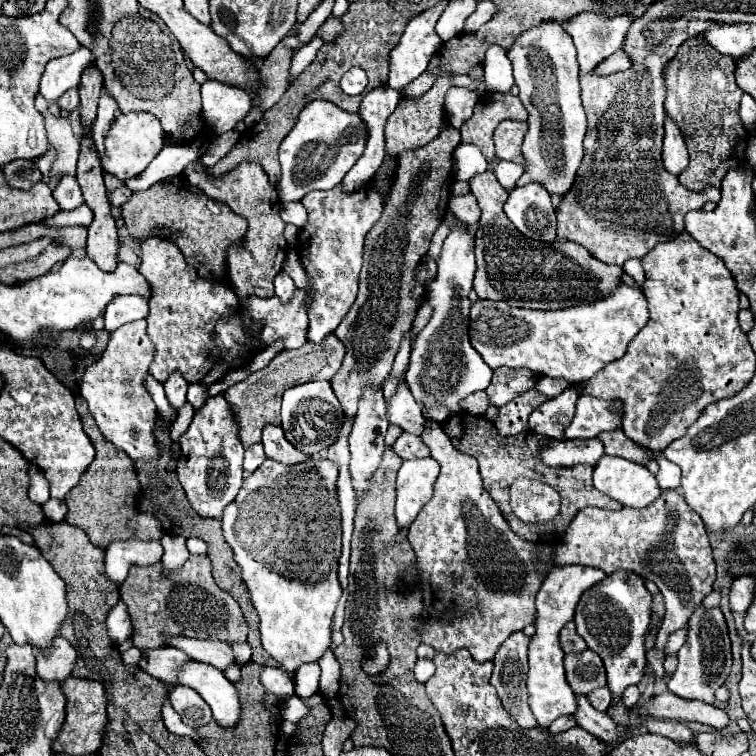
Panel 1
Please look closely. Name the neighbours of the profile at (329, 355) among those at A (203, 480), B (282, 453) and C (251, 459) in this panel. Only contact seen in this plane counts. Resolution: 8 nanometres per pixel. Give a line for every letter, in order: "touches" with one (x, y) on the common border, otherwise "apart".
A: touches (235, 419)
B: touches (265, 426)
C: touches (252, 443)

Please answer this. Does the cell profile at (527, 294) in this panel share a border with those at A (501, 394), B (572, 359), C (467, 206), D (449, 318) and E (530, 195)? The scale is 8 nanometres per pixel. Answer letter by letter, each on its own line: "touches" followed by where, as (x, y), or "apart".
A: apart
B: touches (548, 309)
C: touches (478, 204)
D: touches (475, 261)
E: touches (517, 228)

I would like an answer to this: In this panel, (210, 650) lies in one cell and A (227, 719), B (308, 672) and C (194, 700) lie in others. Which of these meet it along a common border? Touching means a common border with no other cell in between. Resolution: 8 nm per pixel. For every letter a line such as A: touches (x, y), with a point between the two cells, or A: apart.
A: touches (206, 663)
B: apart
C: apart

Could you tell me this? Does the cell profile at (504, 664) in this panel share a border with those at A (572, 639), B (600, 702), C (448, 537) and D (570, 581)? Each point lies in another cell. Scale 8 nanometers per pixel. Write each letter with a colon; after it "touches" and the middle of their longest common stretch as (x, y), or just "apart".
A: apart
B: apart
C: touches (504, 641)
D: touches (526, 684)

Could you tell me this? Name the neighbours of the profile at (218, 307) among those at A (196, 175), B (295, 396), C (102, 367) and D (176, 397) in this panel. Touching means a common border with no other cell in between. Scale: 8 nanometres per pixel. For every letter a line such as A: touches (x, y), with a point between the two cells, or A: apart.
A: touches (233, 290)
B: apart
C: touches (151, 343)
D: touches (180, 372)

